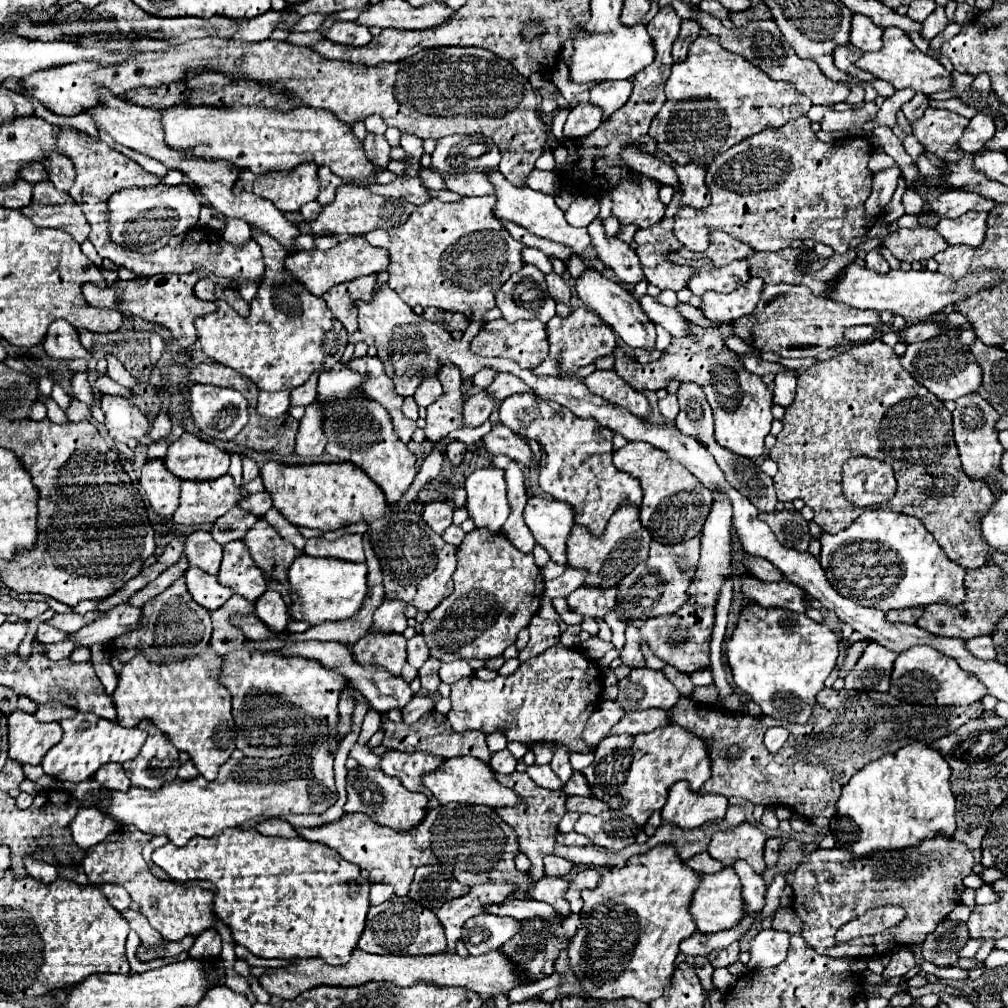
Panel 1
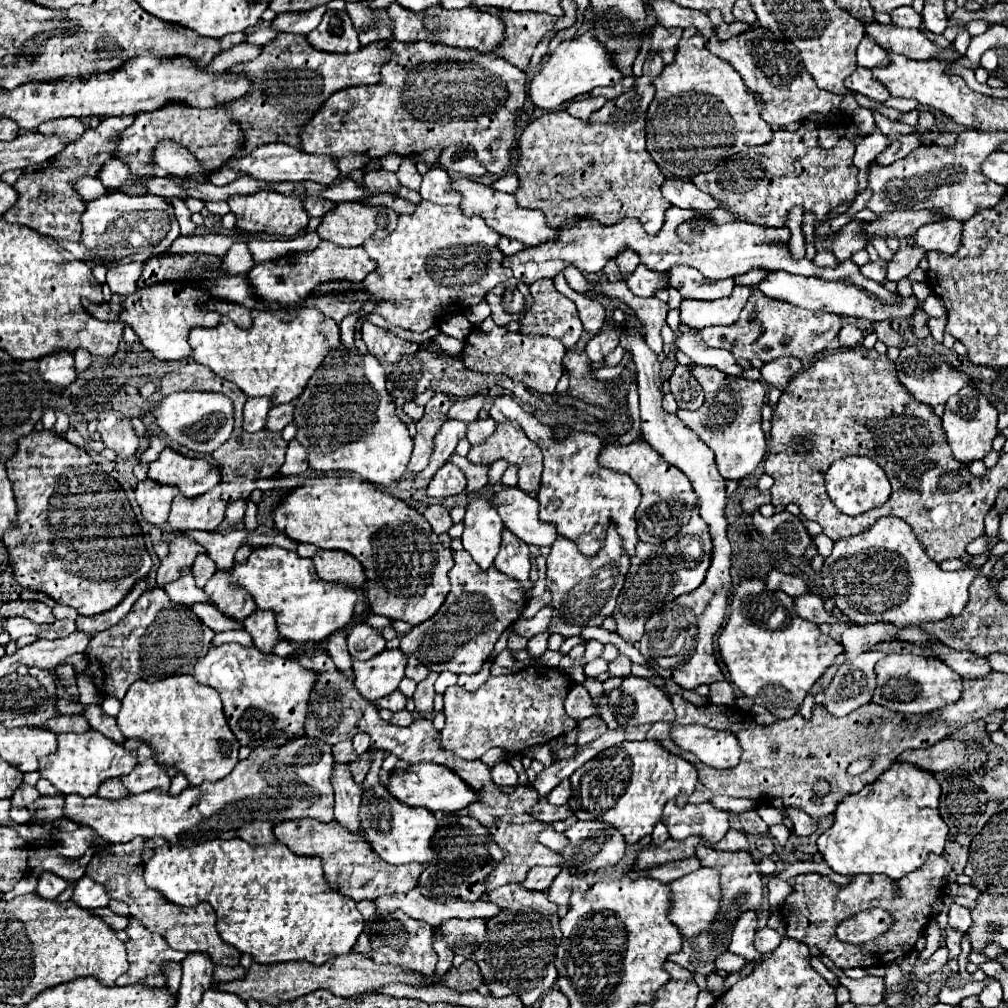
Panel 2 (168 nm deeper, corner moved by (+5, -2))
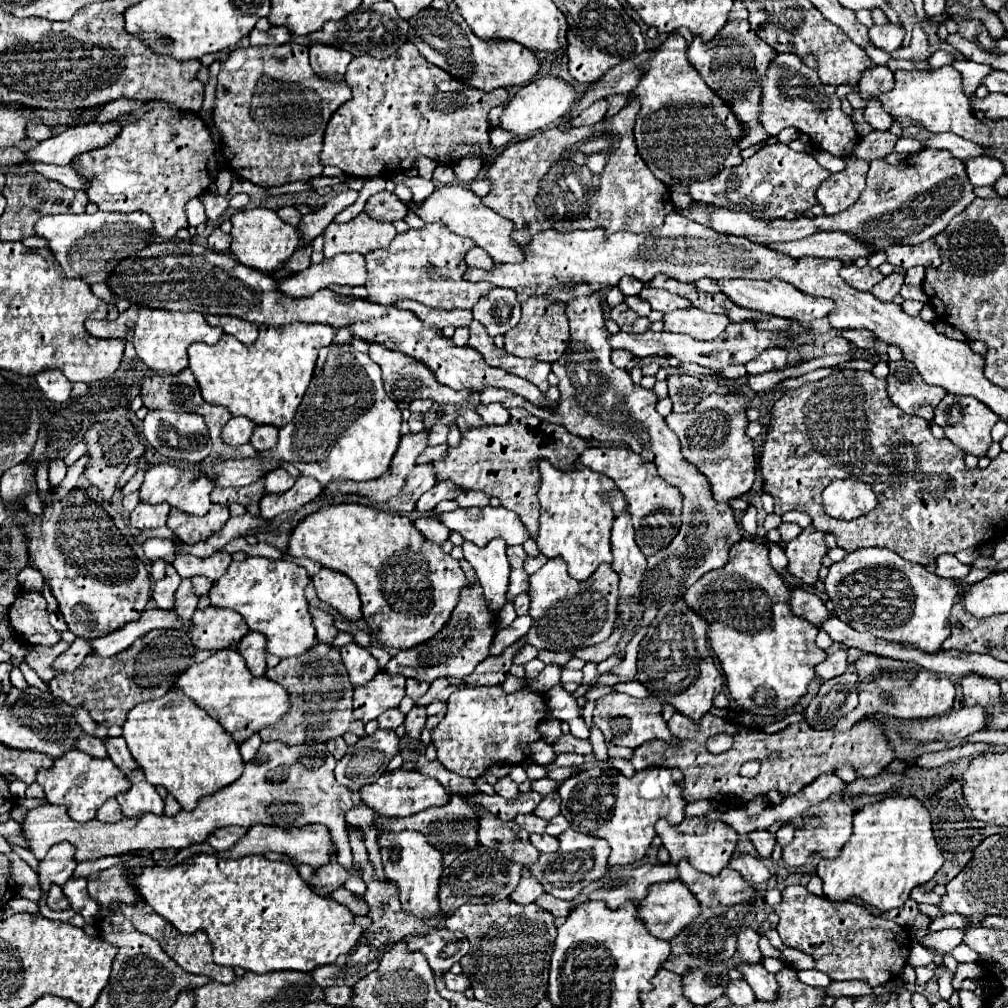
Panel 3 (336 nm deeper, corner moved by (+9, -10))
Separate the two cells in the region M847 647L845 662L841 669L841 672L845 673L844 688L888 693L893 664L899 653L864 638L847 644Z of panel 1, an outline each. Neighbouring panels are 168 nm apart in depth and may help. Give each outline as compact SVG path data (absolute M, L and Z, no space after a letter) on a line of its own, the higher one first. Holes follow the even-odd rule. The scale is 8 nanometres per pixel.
M860 638L858 641L847 644L848 650L844 659L845 662L843 662L842 665L841 672L848 672L855 667L855 664L857 664L859 658L861 658L865 648L869 643L869 639Z
M870 641L855 667L843 674L844 688L853 691L888 693L893 664L898 657L898 652Z

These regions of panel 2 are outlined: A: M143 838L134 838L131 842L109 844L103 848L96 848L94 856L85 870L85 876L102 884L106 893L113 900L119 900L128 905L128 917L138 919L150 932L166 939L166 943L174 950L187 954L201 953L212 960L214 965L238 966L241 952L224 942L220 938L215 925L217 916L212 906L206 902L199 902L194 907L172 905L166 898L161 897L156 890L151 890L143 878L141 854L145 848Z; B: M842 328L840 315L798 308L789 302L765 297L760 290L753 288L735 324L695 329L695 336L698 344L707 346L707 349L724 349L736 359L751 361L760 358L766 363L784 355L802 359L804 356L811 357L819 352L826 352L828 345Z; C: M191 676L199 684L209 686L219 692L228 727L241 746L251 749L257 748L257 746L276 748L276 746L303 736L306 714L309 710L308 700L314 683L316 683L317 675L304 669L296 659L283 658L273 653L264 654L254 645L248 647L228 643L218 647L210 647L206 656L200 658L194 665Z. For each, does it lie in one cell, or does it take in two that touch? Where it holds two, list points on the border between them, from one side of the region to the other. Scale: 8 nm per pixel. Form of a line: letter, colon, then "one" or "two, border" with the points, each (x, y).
A: one
B: one
C: one

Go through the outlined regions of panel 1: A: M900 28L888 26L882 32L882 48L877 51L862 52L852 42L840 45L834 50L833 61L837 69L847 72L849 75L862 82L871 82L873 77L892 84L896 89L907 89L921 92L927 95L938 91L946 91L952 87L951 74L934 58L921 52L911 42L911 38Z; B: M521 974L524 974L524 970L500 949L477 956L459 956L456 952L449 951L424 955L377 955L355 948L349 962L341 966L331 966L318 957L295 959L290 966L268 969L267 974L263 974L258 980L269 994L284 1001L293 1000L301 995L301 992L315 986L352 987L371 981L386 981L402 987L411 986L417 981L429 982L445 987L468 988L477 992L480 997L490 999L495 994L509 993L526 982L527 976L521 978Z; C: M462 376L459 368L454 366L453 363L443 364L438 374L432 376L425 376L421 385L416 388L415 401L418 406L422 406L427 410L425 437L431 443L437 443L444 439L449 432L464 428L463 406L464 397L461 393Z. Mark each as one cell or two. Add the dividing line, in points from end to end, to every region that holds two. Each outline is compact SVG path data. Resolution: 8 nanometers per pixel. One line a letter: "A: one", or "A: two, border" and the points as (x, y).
A: two, border (862, 52), (854, 63), (861, 70), (870, 72), (874, 76)
B: one
C: two, border (436, 374), (441, 385), (441, 394), (426, 408)

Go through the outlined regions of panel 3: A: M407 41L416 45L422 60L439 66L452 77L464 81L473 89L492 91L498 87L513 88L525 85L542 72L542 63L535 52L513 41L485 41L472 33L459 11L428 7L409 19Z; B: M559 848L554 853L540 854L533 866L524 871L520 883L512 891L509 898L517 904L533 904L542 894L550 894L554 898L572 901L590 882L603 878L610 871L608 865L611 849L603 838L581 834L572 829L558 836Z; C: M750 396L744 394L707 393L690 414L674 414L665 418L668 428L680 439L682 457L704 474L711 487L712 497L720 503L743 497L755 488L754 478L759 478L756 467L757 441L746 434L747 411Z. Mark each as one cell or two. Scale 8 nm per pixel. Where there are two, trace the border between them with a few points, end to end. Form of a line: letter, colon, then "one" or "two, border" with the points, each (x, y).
A: one
B: two, border (527, 870), (537, 881), (545, 892)
C: one

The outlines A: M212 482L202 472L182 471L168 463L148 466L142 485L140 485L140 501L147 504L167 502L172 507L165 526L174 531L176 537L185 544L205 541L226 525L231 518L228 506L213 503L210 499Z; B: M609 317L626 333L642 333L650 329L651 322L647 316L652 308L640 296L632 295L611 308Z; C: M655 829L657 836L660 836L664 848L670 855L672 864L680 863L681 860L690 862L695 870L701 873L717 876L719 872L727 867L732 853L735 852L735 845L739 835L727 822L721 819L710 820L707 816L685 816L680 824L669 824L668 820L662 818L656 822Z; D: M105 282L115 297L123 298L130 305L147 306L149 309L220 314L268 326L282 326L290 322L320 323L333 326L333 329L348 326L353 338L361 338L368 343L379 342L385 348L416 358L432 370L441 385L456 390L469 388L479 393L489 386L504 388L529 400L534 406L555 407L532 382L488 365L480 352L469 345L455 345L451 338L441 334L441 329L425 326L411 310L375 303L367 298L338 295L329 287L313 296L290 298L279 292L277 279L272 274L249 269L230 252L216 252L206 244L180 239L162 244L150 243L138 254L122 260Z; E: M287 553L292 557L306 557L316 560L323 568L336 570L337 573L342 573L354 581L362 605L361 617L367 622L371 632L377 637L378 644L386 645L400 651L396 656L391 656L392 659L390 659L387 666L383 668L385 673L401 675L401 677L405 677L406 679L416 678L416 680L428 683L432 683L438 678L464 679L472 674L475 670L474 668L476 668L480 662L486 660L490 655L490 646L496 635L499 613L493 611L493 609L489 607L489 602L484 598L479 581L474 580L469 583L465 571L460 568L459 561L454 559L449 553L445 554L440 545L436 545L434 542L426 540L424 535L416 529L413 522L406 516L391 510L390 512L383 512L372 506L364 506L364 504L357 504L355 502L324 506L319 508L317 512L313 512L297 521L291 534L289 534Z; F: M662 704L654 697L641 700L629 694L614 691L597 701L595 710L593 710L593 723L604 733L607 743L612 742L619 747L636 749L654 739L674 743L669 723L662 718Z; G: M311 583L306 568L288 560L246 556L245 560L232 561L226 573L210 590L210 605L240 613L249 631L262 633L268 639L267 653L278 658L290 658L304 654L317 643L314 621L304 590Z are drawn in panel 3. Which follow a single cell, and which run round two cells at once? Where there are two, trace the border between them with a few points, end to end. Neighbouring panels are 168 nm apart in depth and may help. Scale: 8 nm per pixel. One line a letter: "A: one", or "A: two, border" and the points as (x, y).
A: two, border (213, 503), (203, 515), (195, 515), (172, 508)
B: two, border (623, 303), (639, 315), (646, 317)
C: one
D: one
E: two, border (468, 582), (460, 590), (449, 617), (433, 636), (411, 648), (399, 650)
F: one
G: one

